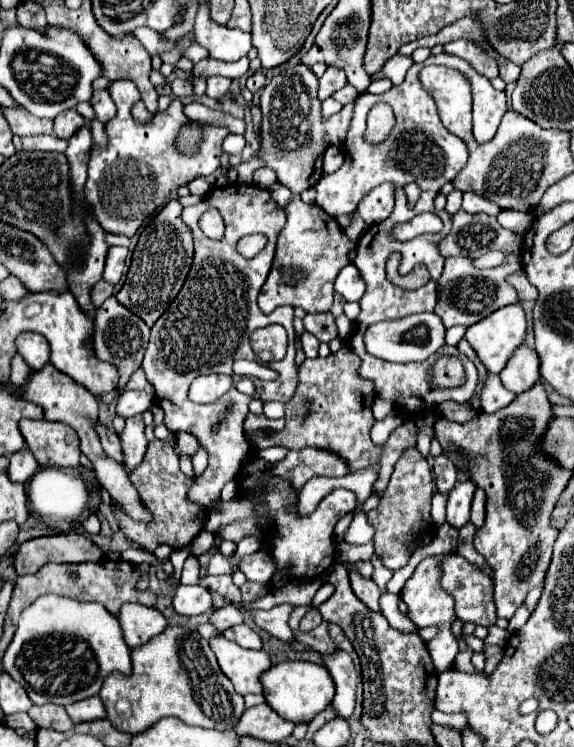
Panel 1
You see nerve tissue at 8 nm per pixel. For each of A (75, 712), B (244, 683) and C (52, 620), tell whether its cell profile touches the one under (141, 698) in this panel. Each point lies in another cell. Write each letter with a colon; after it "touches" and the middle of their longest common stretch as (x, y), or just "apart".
A: touches (103, 704)
B: touches (222, 670)
C: touches (118, 672)

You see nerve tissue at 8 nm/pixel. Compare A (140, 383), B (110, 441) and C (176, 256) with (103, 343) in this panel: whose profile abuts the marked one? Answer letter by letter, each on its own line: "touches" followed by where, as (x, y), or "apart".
A: touches (130, 377)
B: apart
C: touches (132, 311)

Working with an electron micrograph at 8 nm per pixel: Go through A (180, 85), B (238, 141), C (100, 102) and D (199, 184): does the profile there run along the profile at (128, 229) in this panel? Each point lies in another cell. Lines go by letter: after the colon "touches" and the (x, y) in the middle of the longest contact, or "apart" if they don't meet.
A: touches (179, 98)
B: touches (222, 143)
C: touches (115, 106)
D: touches (194, 178)

